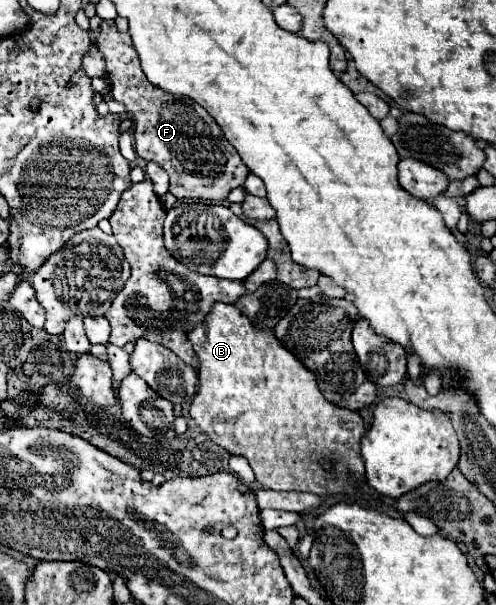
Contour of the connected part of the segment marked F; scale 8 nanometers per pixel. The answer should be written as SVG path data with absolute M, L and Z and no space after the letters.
M102 22L96 46L106 62L110 94L114 86L114 100L128 108L134 120L134 150L144 160L158 162L170 176L170 192L178 200L218 202L226 200L228 192L240 186L250 174L234 146L218 132L218 126L208 122L208 112L186 96L172 96L144 78L138 54L128 38L114 22Z

